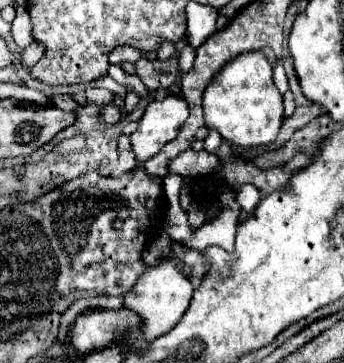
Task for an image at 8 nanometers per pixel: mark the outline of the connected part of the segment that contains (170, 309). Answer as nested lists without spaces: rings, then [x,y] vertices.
[[[160,257],[156,265],[148,267],[140,279],[136,281],[136,285],[132,287],[132,291],[126,293],[124,297],[124,305],[132,311],[136,311],[140,317],[144,317],[146,329],[144,329],[144,337],[146,339],[154,339],[160,337],[164,333],[168,333],[184,315],[184,311],[188,309],[188,303],[192,299],[192,283],[190,279],[184,275],[184,271],[178,265],[178,259],[174,257]]]

